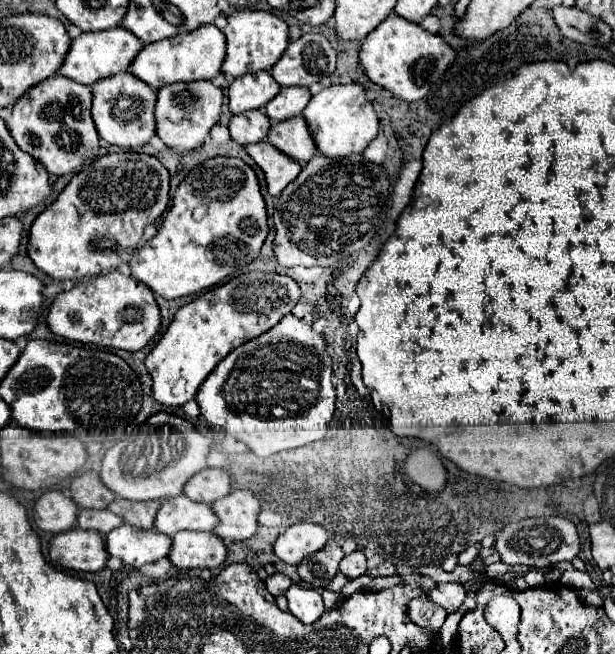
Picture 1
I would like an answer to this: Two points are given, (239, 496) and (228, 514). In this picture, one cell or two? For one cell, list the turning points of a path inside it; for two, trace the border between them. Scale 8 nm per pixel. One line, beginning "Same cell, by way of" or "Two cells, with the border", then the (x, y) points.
Same cell, by way of (234, 507)

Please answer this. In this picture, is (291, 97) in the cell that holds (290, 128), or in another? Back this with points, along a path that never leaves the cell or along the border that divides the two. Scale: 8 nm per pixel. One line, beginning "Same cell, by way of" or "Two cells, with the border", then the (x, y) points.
Two cells, with the border (270, 122), (285, 121), (285, 119), (290, 119), (291, 117), (301, 116)

